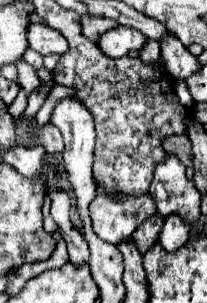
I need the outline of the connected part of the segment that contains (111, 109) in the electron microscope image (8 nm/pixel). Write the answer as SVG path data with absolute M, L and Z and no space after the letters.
M78 22L64 24L62 34L68 40L70 50L54 68L54 80L56 84L76 88L76 98L94 114L94 178L100 184L100 192L122 192L130 196L146 194L156 162L166 156L160 140L168 134L184 134L188 110L176 100L174 80L156 64L146 66L130 56L108 58L94 42L82 36Z

